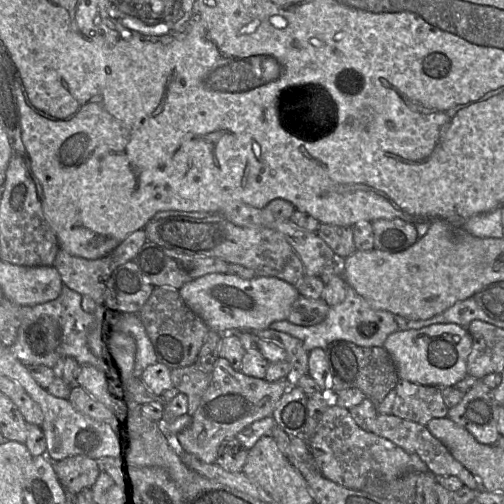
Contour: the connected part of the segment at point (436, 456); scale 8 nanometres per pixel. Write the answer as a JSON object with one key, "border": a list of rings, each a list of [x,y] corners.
{"border":[[[378,414],[372,433],[389,440],[409,454],[418,455],[426,464],[428,471],[434,476],[455,476],[461,480],[464,486],[470,489],[479,490],[481,488],[479,480],[450,454],[446,447],[429,432],[426,426],[391,414]]]}

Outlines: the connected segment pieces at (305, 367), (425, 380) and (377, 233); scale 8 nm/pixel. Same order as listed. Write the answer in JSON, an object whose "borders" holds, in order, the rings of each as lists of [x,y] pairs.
{"borders":[[[[267,328],[267,329],[263,329],[263,330],[259,330],[259,331],[243,331],[243,332],[253,332],[255,335],[257,335],[259,338],[264,339],[266,341],[272,342],[278,346],[280,346],[282,349],[285,350],[286,354],[287,354],[287,361],[290,363],[291,367],[292,367],[292,375],[293,378],[298,378],[300,376],[303,375],[307,375],[308,371],[309,371],[309,352],[307,352],[303,345],[302,342],[285,333],[285,332],[281,332],[272,328]]],[[[454,323],[397,331],[388,335],[383,345],[396,365],[400,380],[439,388],[454,387],[467,376],[471,346],[467,329]]],[[[380,219],[372,222],[374,249],[388,253],[403,251],[417,240],[414,224],[402,219]]]]}

